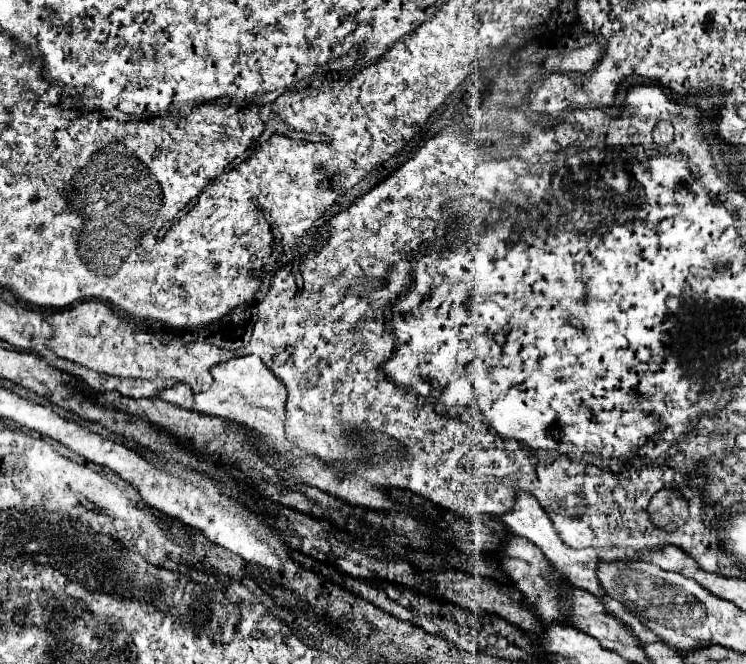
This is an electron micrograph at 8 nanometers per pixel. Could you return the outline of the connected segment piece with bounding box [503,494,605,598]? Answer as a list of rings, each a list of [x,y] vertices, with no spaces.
[[[517,494],[517,502],[511,514],[503,516],[503,522],[507,524],[507,528],[511,530],[511,534],[517,536],[525,536],[529,542],[533,542],[547,558],[549,562],[553,562],[553,566],[557,570],[561,570],[561,574],[567,578],[569,584],[573,584],[575,588],[583,588],[591,594],[595,594],[597,598],[605,596],[605,590],[601,590],[603,586],[597,580],[597,564],[601,562],[601,558],[597,556],[595,548],[587,548],[587,550],[573,550],[569,548],[555,532],[549,516],[545,514],[545,510],[539,506],[539,502],[531,496],[531,494]]]

